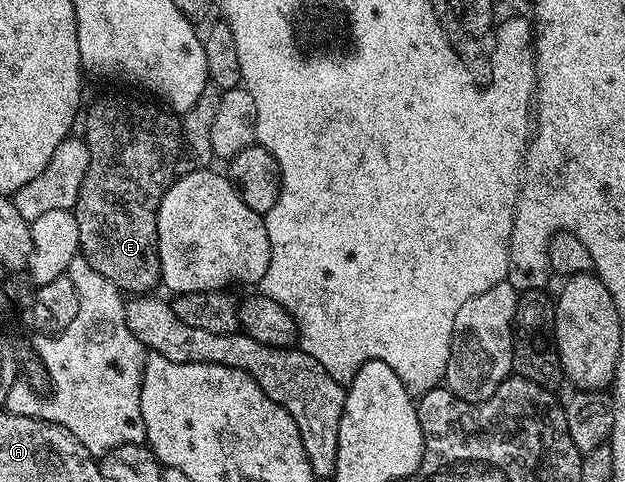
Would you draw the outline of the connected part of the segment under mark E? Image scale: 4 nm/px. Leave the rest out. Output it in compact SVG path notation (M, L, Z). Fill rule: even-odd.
M105 97L95 102L85 117L83 140L89 146L89 162L83 187L79 187L79 199L72 207L75 223L79 223L79 253L103 279L111 279L125 295L152 294L156 290L153 288L163 281L157 254L157 208L178 172L177 156L183 153L183 125L172 112L162 109L141 101Z

